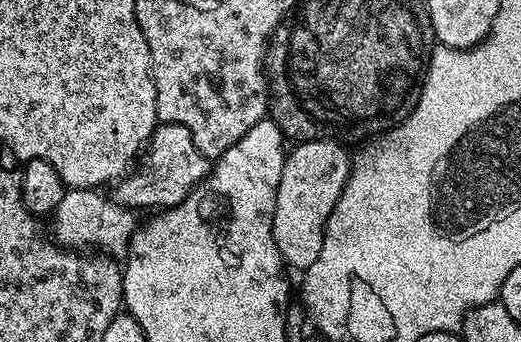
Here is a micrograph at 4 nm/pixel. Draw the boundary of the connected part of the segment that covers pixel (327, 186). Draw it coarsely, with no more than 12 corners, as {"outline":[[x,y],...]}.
{"outline":[[302,140],[275,194],[290,269],[319,258],[351,171],[346,145]]}

